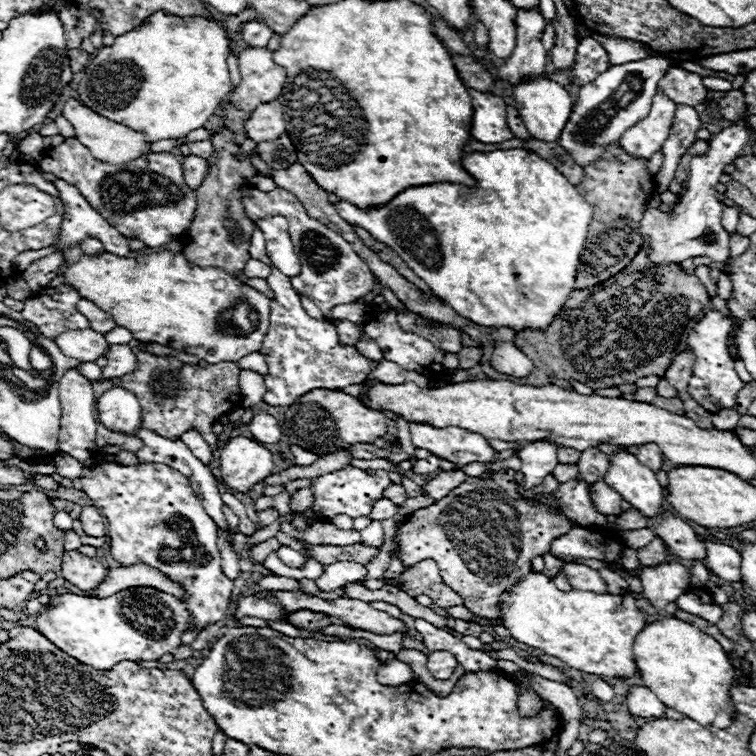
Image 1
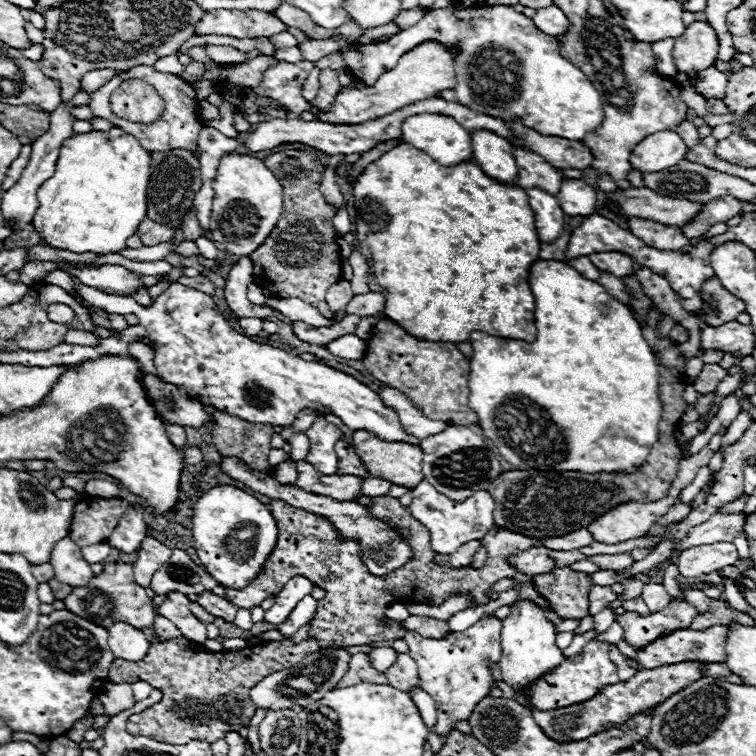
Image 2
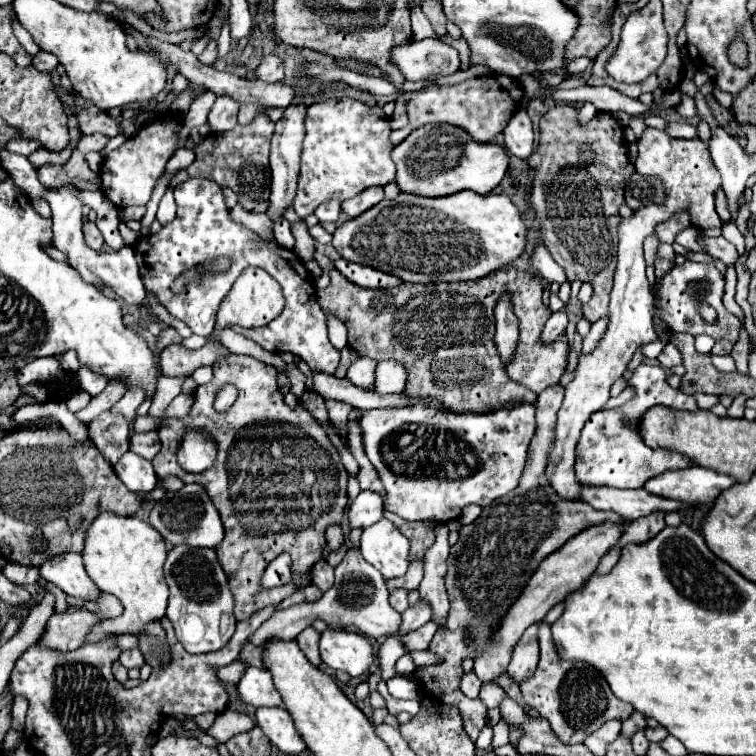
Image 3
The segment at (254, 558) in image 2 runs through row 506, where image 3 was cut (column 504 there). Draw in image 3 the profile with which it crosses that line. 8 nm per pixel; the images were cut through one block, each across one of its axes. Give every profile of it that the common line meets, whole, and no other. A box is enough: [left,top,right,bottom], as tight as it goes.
[332,192,528,282]

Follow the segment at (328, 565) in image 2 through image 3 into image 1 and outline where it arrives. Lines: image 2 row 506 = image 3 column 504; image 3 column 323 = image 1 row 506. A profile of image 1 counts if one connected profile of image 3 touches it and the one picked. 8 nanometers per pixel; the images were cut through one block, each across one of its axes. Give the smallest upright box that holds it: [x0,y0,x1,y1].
[290,488,312,510]

